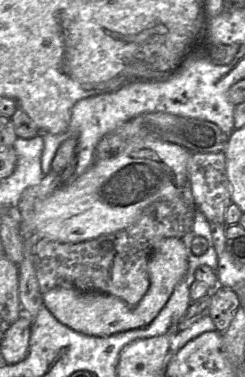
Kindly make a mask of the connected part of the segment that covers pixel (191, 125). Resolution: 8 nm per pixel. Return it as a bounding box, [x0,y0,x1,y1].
[95,113,229,161]

